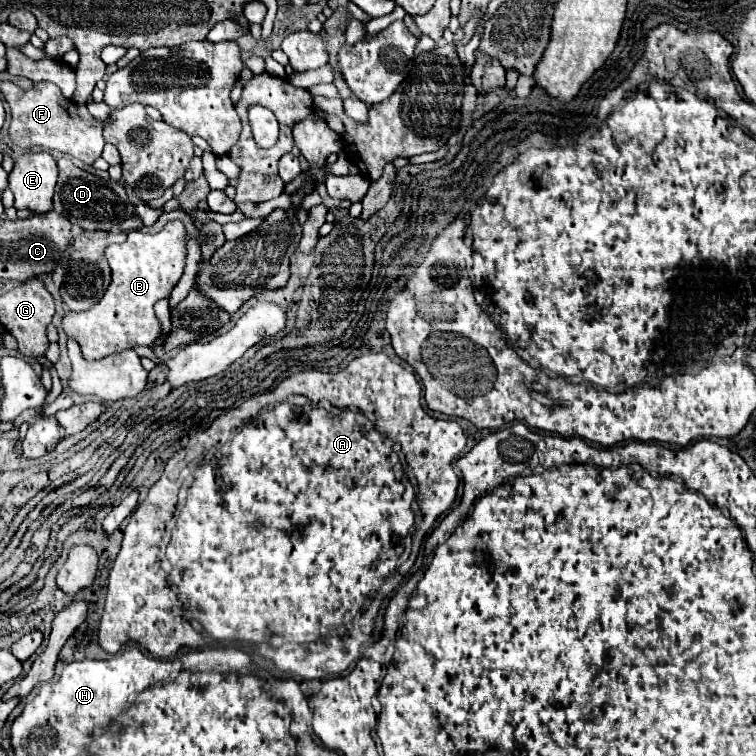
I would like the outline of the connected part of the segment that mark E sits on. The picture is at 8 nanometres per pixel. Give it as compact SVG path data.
M47 151L17 157L9 173L9 189L15 195L15 207L27 207L33 213L47 213L51 209L55 183L57 163Z

